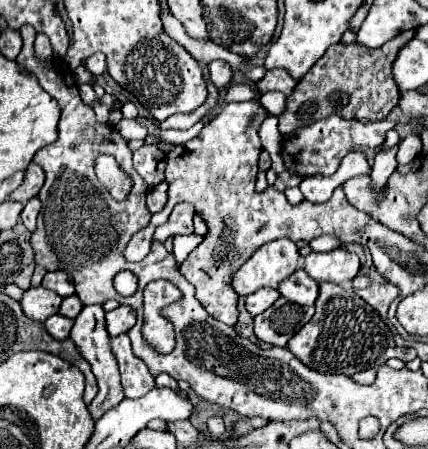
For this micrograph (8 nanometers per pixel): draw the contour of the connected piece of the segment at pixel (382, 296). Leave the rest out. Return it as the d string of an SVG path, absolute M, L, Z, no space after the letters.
M372 283L366 289L358 289L356 295L362 297L368 305L372 305L384 321L388 321L388 305L398 297L398 289L392 283Z

